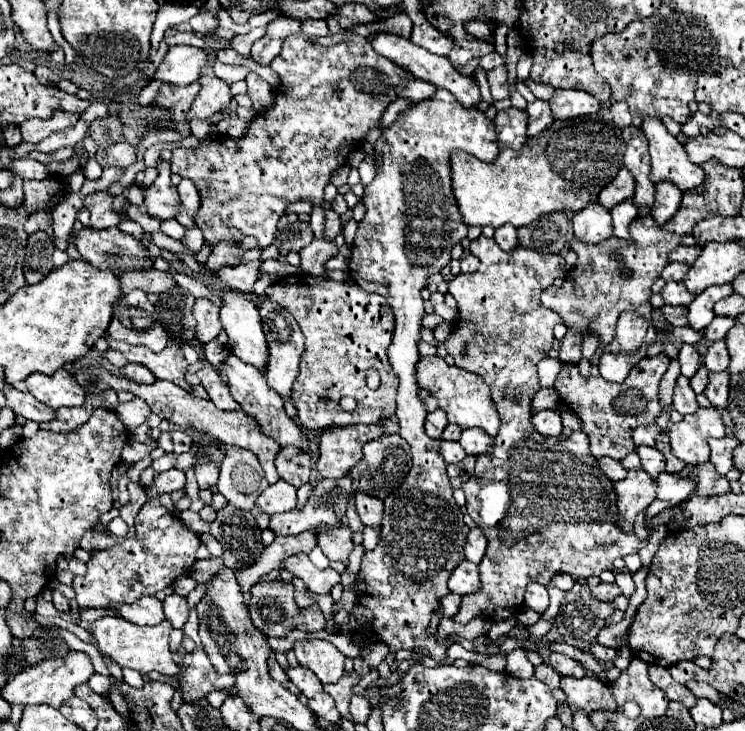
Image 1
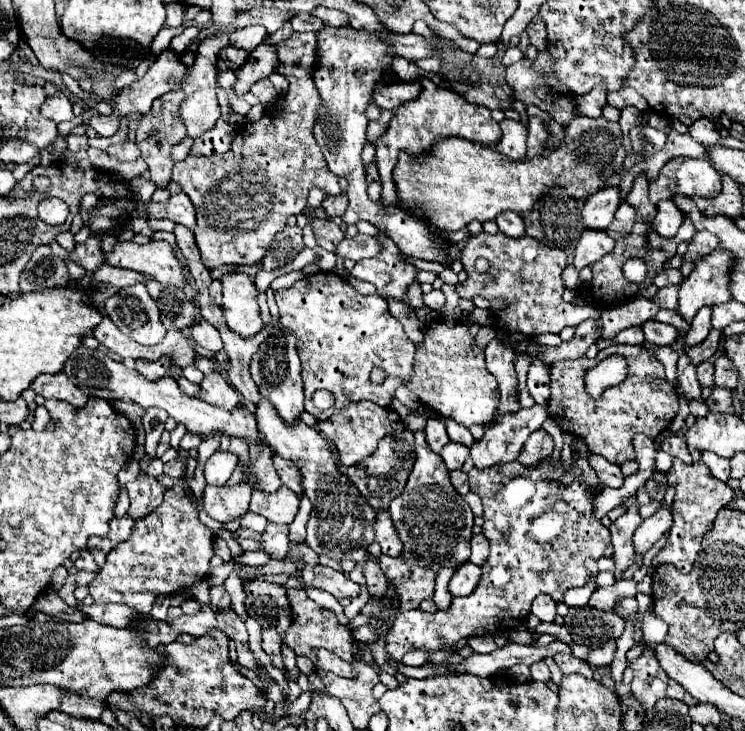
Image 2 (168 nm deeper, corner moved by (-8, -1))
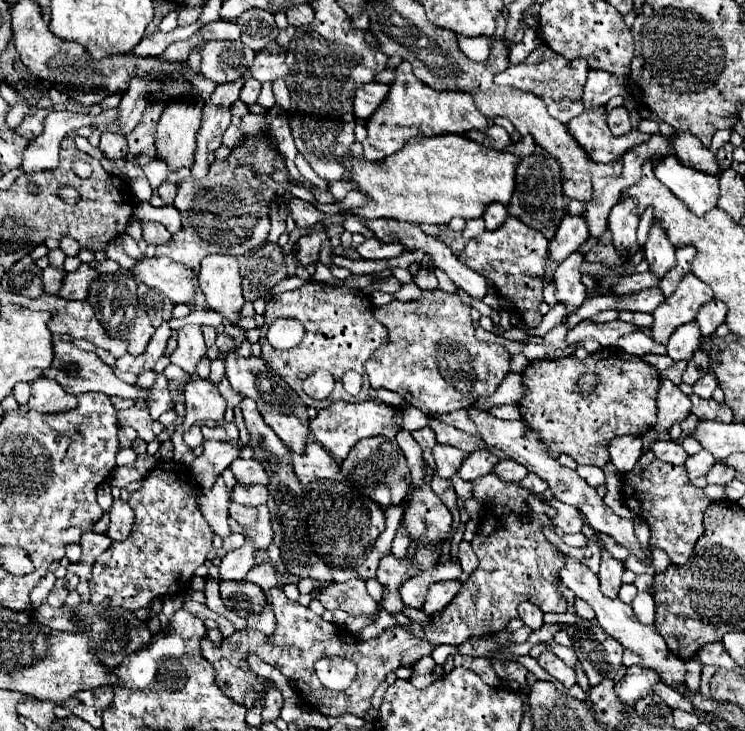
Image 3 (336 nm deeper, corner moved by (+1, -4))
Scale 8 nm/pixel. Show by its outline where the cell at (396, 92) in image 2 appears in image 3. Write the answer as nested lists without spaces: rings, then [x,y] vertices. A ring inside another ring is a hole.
[[[371,82],[371,84],[359,86],[359,90],[355,92],[355,102],[353,102],[355,120],[365,122],[377,110],[377,106],[385,100],[387,92],[389,92],[389,84]]]

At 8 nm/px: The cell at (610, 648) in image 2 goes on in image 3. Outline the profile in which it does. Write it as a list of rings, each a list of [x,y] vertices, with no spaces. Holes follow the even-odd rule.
[[[545,642],[545,646],[547,646],[547,650],[551,650],[551,652],[555,652],[563,662],[567,662],[571,668],[575,668],[575,664],[579,662],[577,660],[577,656],[575,656],[575,652],[573,652],[573,648],[567,648],[567,646],[561,646],[561,644],[557,644],[557,642]]]

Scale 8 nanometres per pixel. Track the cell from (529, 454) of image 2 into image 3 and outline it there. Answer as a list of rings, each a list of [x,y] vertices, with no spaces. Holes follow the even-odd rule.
[[[501,460],[493,472],[503,480],[503,482],[519,482],[527,476],[527,468],[519,466],[515,460]]]

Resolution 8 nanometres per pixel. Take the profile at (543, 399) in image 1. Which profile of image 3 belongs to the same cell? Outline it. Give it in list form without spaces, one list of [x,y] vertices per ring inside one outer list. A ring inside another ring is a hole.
[[[475,450],[475,454],[469,454],[459,470],[459,476],[463,480],[475,480],[475,478],[481,478],[481,476],[487,476],[493,466],[499,462],[497,456],[493,456],[491,452],[485,452],[485,450]]]

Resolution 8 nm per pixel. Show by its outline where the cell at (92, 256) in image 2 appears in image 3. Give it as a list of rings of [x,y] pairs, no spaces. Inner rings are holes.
[[[47,266],[43,270],[43,286],[45,286],[43,290],[49,292],[49,294],[57,294],[57,288],[61,286],[61,276],[63,276],[63,270],[59,272],[57,268]]]

